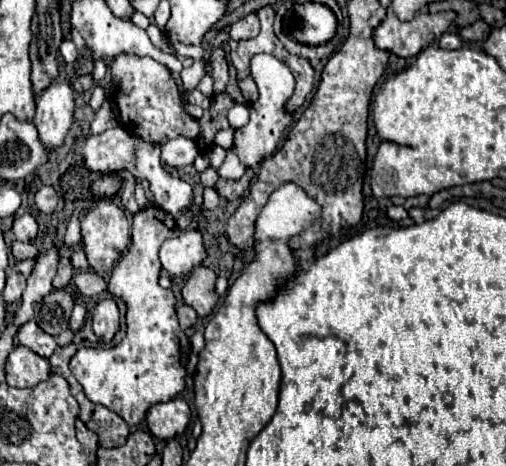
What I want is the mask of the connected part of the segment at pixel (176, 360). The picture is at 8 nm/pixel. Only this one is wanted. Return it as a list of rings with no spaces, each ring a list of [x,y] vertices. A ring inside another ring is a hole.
[[[151,204],[133,216],[131,248],[113,268],[107,286],[127,304],[127,336],[111,350],[79,348],[69,362],[69,368],[77,382],[83,384],[87,398],[111,408],[129,426],[137,426],[153,404],[167,402],[185,388],[185,368],[191,344],[177,322],[173,290],[159,286],[159,246],[173,236],[179,236],[179,226],[173,216],[159,206]]]

